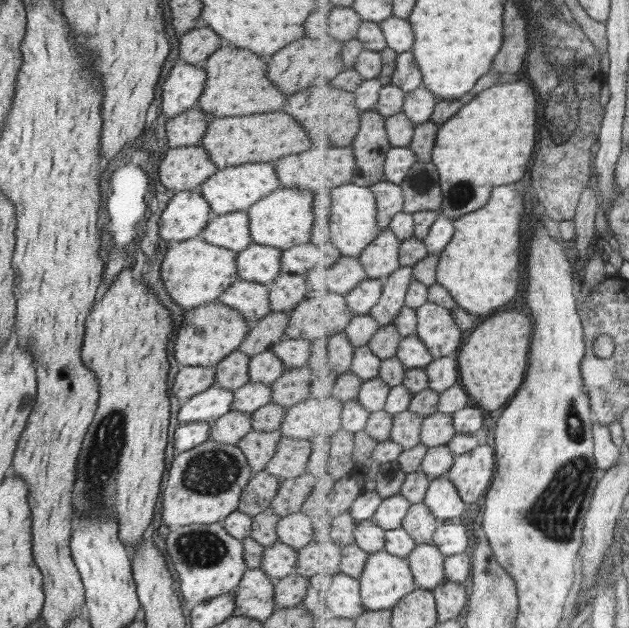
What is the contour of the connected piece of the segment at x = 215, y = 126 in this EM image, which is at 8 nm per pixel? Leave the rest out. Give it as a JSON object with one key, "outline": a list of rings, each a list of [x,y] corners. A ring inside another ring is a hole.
{"outline":[[[283,112],[251,114],[251,116],[217,117],[209,122],[200,145],[219,169],[247,163],[272,163],[287,154],[299,154],[313,148],[303,128]]]}

